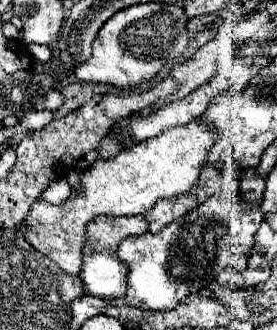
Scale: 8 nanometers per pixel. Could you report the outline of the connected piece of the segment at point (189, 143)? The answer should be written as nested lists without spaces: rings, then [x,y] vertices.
[[[196,118],[190,124],[170,128],[170,130],[166,130],[166,132],[162,132],[162,134],[158,134],[158,136],[154,136],[138,146],[132,146],[128,150],[120,150],[108,160],[96,160],[90,168],[80,172],[80,190],[72,192],[64,204],[50,204],[46,200],[36,200],[34,206],[30,208],[30,214],[22,220],[20,226],[16,226],[16,230],[18,230],[18,234],[22,234],[26,238],[26,242],[30,246],[34,246],[38,252],[48,256],[50,260],[54,260],[66,274],[78,276],[80,266],[82,266],[84,232],[86,232],[86,224],[92,218],[96,218],[100,214],[104,214],[104,216],[144,214],[158,200],[188,192],[194,186],[194,182],[198,180],[202,166],[206,164],[206,154],[210,152],[212,144],[214,144],[214,132],[210,132],[210,128],[206,128],[206,124]]]

